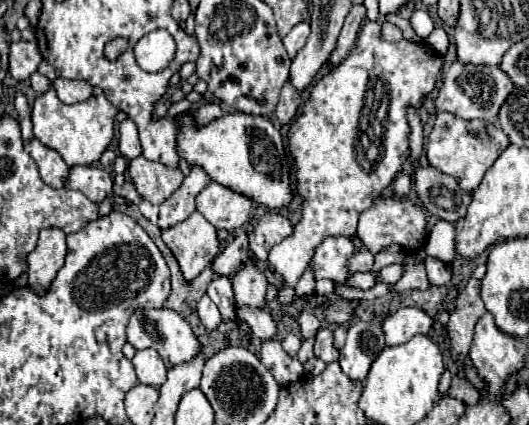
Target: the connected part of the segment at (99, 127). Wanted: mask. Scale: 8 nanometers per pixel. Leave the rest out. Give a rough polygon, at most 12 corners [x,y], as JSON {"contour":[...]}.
{"contour":[[53,83],[33,133],[65,163],[95,165],[113,139],[105,95],[61,103]]}

